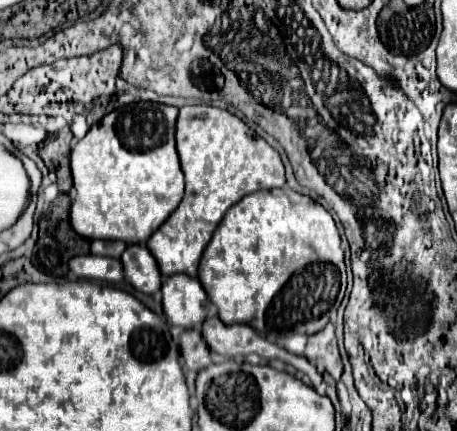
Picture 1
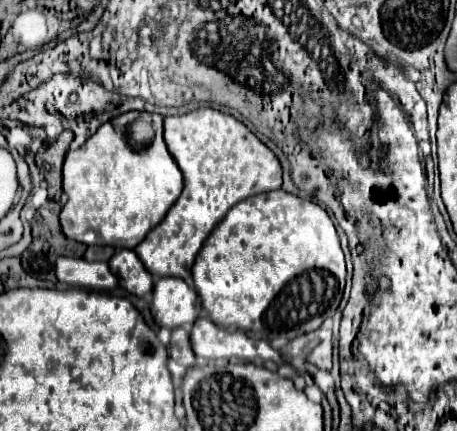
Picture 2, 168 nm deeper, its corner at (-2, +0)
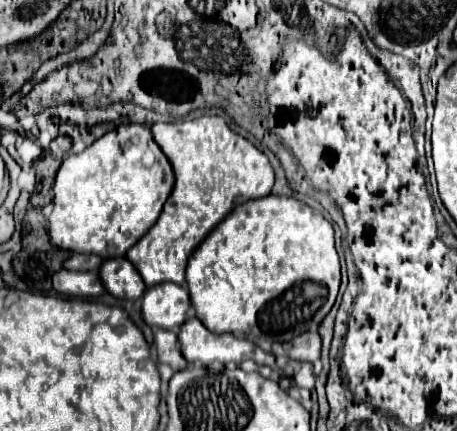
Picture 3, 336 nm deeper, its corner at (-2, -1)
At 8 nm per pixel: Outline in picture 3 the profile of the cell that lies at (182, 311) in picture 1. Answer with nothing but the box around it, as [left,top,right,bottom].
[142,282,190,330]

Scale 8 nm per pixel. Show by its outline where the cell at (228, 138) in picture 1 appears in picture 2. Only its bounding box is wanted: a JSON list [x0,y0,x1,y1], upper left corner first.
[134,109,282,285]

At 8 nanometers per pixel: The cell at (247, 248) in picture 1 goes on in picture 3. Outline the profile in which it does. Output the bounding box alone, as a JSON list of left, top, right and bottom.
[186,194,340,342]

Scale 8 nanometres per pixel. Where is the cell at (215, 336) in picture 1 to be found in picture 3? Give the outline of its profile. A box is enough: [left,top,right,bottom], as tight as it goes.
[178,318,254,364]

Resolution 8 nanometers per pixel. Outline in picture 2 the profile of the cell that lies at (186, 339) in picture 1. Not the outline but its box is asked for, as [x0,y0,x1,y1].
[170,329,194,367]

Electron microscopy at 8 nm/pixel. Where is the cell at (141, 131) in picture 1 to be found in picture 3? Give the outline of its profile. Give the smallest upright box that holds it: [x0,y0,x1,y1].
[48,124,174,258]

